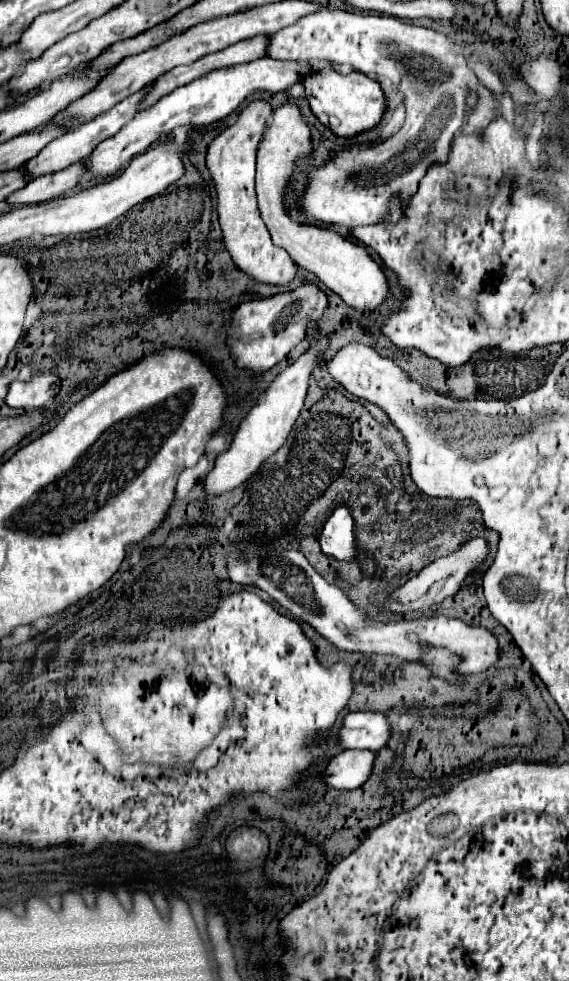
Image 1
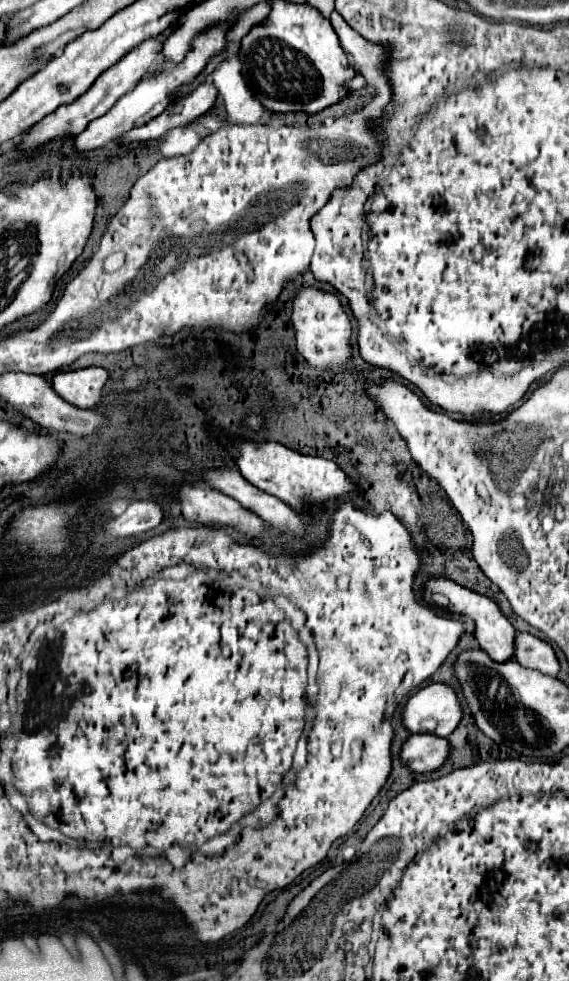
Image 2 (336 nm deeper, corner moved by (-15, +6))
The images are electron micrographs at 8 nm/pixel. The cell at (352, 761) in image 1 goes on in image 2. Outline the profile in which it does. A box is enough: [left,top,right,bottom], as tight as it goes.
[401,734,451,772]

